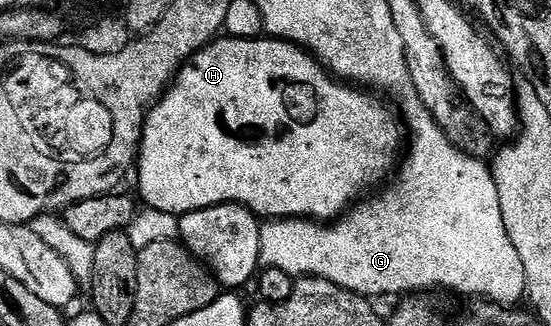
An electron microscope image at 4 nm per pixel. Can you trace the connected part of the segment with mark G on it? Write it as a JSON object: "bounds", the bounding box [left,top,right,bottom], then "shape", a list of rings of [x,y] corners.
{"bounds":[260,96,527,308],"shape":[[[411,96],[410,98],[411,99],[409,99],[407,102],[407,122],[405,118],[405,126],[406,129],[407,126],[409,129],[411,129],[411,151],[408,152],[407,159],[405,159],[405,154],[405,157],[402,159],[401,165],[398,167],[397,175],[399,174],[399,183],[397,183],[396,186],[392,188],[392,190],[380,189],[378,193],[376,193],[374,196],[371,196],[376,196],[376,198],[371,198],[368,200],[368,202],[366,202],[366,200],[360,200],[356,202],[355,205],[350,207],[350,209],[348,209],[346,213],[344,213],[342,217],[340,217],[338,221],[336,221],[334,224],[324,224],[322,221],[308,220],[306,218],[285,218],[282,220],[264,221],[262,225],[260,225],[260,263],[262,263],[262,265],[268,270],[280,270],[281,272],[285,272],[286,274],[292,276],[324,278],[325,280],[329,280],[333,284],[337,284],[341,288],[352,290],[355,294],[362,294],[363,297],[368,300],[376,300],[375,298],[381,297],[382,294],[399,294],[398,296],[407,296],[410,295],[412,292],[427,292],[423,290],[429,289],[430,286],[444,286],[445,289],[456,290],[456,292],[459,294],[475,294],[471,296],[474,296],[476,299],[479,300],[495,302],[498,306],[510,306],[512,308],[518,307],[520,303],[522,303],[519,301],[524,301],[525,295],[527,293],[527,281],[525,280],[525,264],[521,264],[521,256],[517,256],[517,248],[513,248],[513,240],[509,240],[509,232],[505,232],[505,220],[501,216],[501,200],[497,196],[497,184],[495,183],[495,178],[493,177],[493,175],[491,175],[491,171],[484,161],[479,161],[470,154],[466,154],[465,152],[459,150],[453,145],[453,143],[450,142],[449,139],[447,139],[445,132],[441,129],[441,127],[438,126],[437,120],[433,117],[430,111],[428,111],[426,107],[419,101],[417,97]]]}

